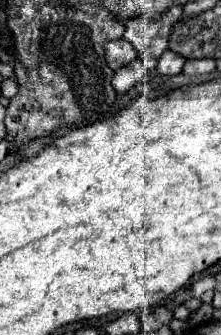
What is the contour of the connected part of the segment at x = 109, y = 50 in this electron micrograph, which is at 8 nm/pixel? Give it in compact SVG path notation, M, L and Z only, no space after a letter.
M118 39L118 41L110 41L110 45L106 43L106 61L108 65L116 71L122 65L128 65L130 61L134 61L134 57L138 57L138 51L134 49L132 43Z

